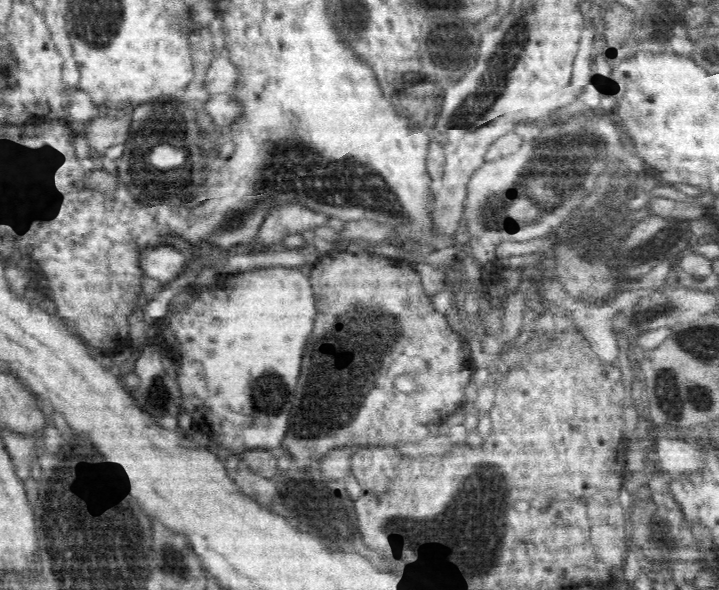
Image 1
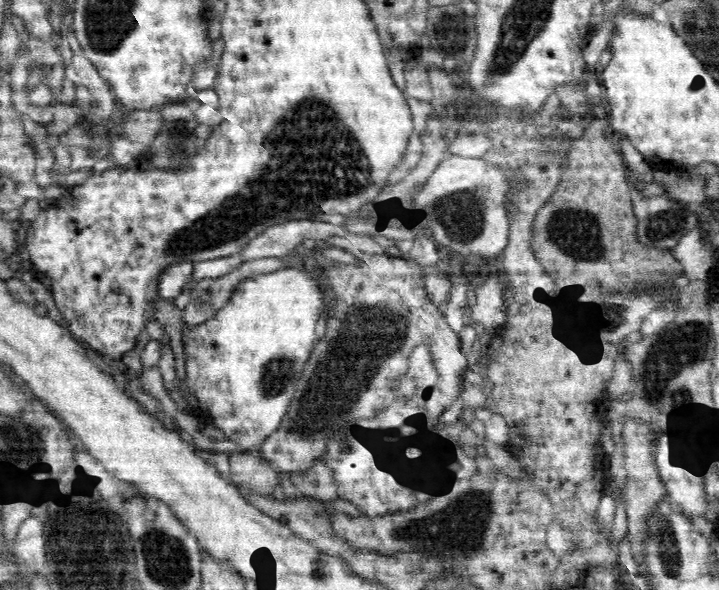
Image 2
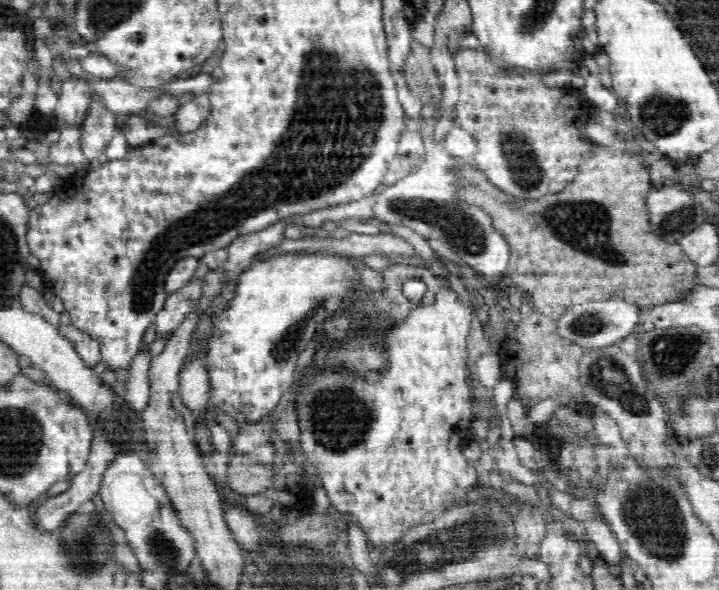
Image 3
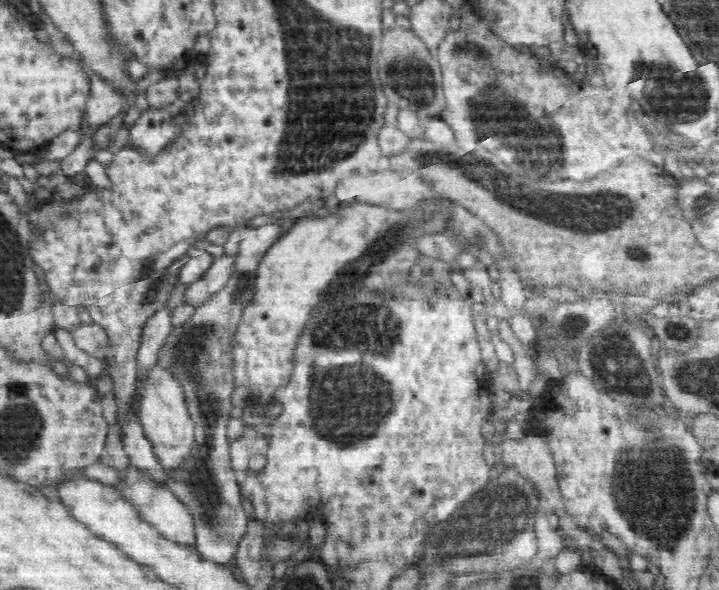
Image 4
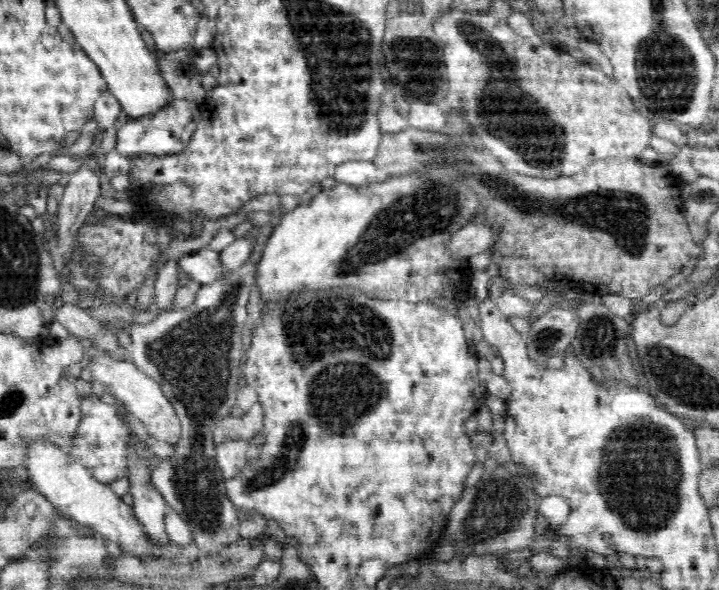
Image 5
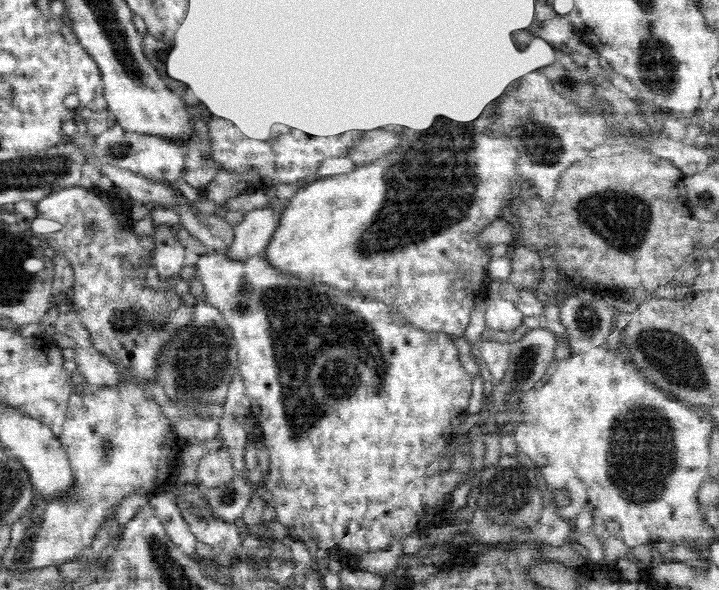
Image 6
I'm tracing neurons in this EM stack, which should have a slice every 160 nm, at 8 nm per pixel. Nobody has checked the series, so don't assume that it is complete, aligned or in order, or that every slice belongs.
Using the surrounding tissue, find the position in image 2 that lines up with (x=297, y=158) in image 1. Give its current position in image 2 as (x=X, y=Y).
(x=301, y=151)

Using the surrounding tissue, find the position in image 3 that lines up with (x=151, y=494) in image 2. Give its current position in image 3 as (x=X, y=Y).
(x=147, y=489)

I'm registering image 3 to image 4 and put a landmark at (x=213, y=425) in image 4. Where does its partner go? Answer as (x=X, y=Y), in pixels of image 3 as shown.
(x=205, y=428)

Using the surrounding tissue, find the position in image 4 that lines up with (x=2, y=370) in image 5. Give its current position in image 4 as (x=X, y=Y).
(x=10, y=367)

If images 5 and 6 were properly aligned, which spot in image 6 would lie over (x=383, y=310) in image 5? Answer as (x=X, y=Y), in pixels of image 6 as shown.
(x=377, y=315)

